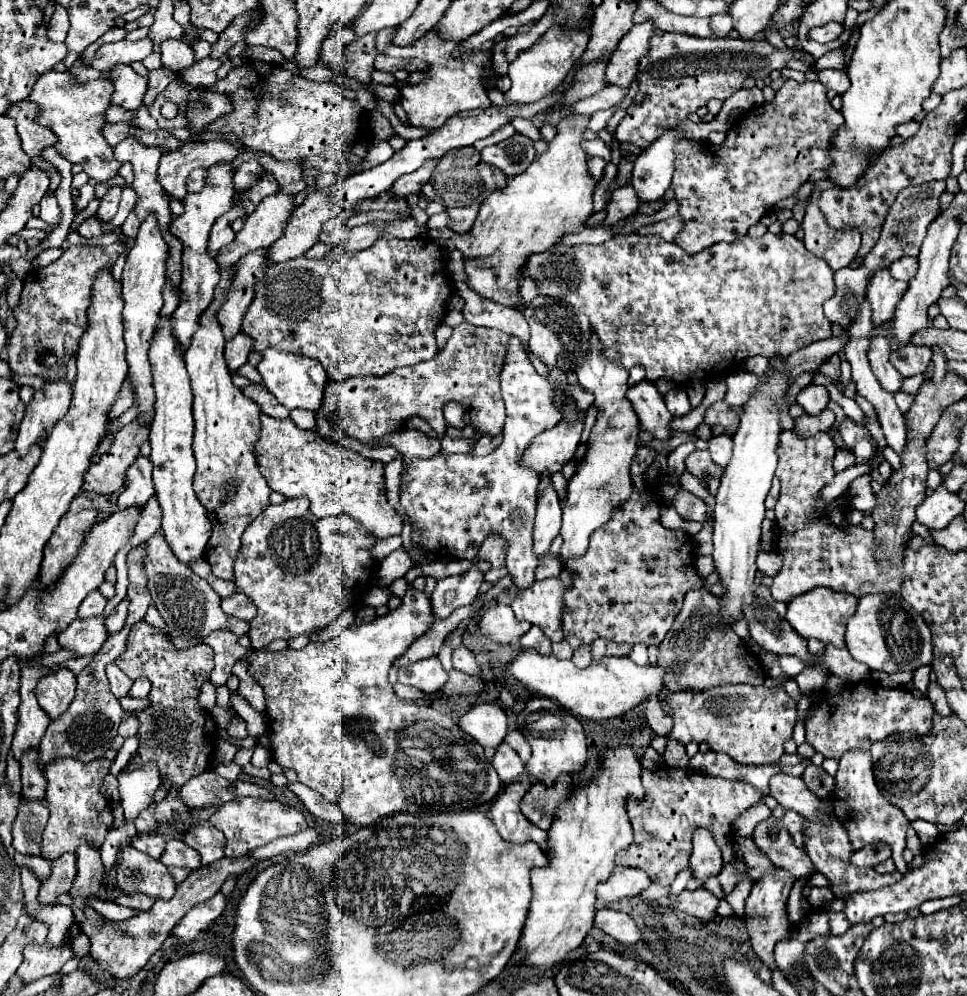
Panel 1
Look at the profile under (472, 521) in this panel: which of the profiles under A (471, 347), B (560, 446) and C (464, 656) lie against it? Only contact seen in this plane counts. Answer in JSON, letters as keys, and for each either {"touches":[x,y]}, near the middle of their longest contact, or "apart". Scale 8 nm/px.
{"A":{"touches":[500,387]},"B":{"touches":[530,445]},"C":"apart"}

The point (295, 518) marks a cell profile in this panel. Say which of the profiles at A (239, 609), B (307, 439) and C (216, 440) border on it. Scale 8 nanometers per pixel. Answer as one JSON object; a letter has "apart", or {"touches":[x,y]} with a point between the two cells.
{"A":{"touches":[250,601]},"B":{"touches":[333,516]},"C":{"touches":[241,537]}}

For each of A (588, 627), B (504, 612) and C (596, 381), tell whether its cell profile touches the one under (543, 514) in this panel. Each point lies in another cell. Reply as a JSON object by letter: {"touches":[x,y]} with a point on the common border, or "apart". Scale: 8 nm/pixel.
{"A":"apart","B":"apart","C":{"touches":[561,518]}}

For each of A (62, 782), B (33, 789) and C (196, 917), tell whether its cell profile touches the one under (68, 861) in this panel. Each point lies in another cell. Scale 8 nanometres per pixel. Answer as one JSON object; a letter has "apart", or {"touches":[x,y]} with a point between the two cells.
{"A":{"touches":[62,854]},"B":"apart","C":"apart"}

